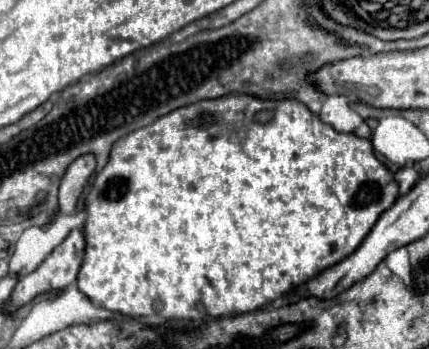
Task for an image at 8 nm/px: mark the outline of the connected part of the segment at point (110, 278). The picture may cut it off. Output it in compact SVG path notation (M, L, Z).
M247 95L203 99L179 107L155 119L151 125L131 131L127 137L115 141L107 165L95 175L95 181L91 183L85 197L85 259L79 269L77 285L95 307L131 317L153 315L153 321L207 321L209 317L249 313L291 293L297 285L353 253L367 237L379 215L387 211L397 201L397 197L399 187L393 179L393 173L373 155L371 141L355 137L353 133L335 131L331 125L313 115L301 101L259 101L259 97Z

